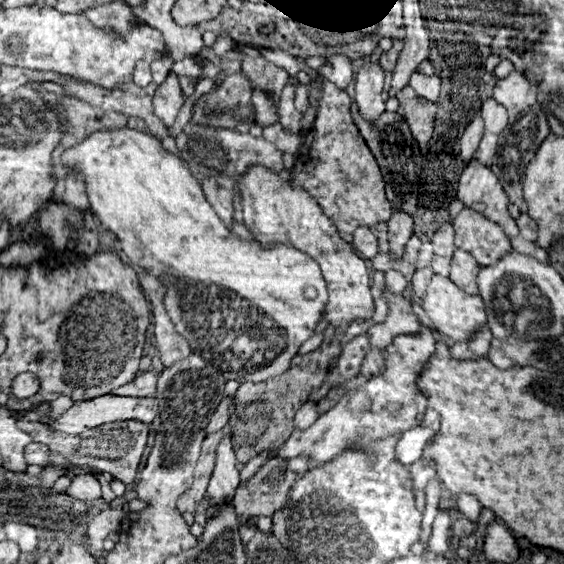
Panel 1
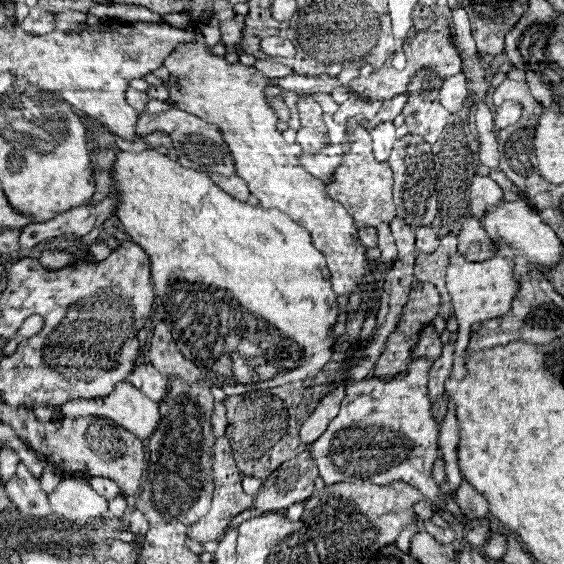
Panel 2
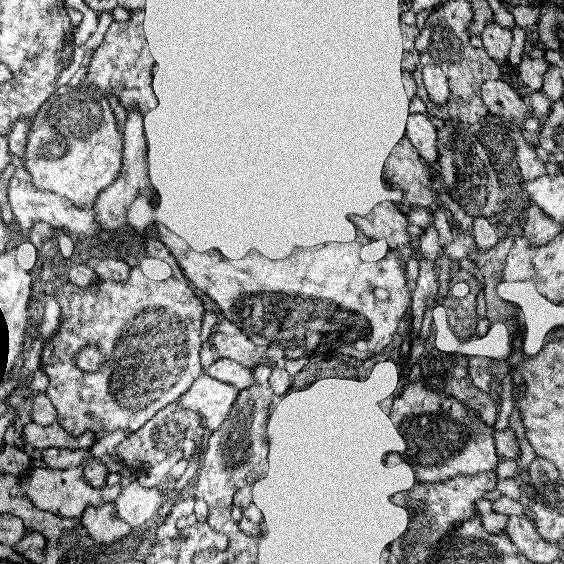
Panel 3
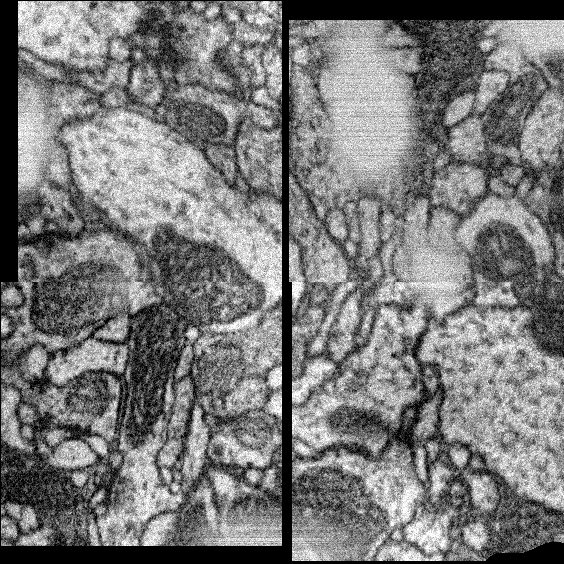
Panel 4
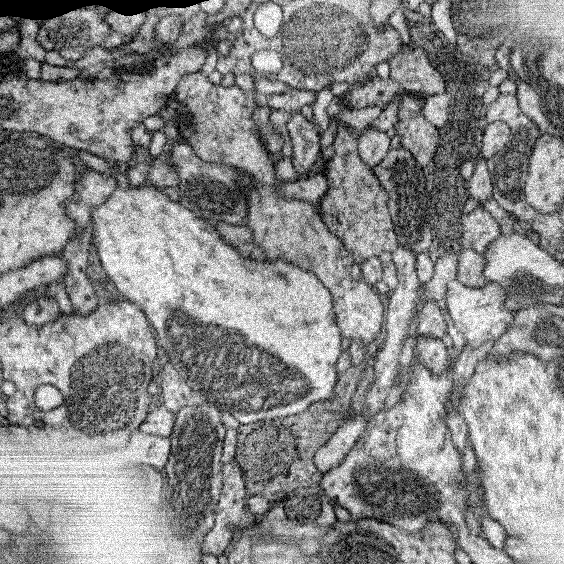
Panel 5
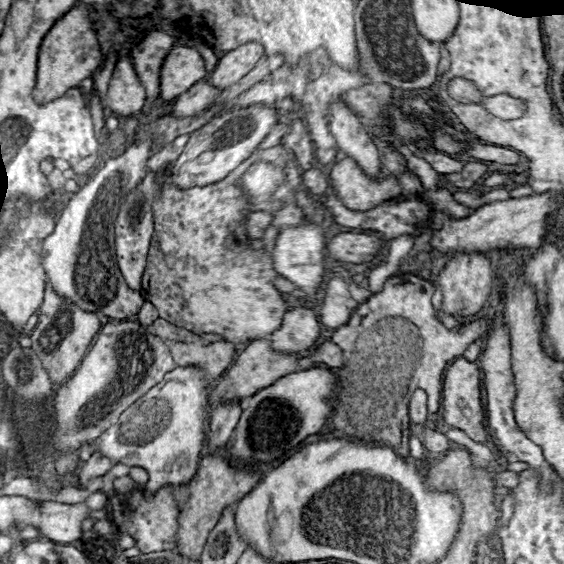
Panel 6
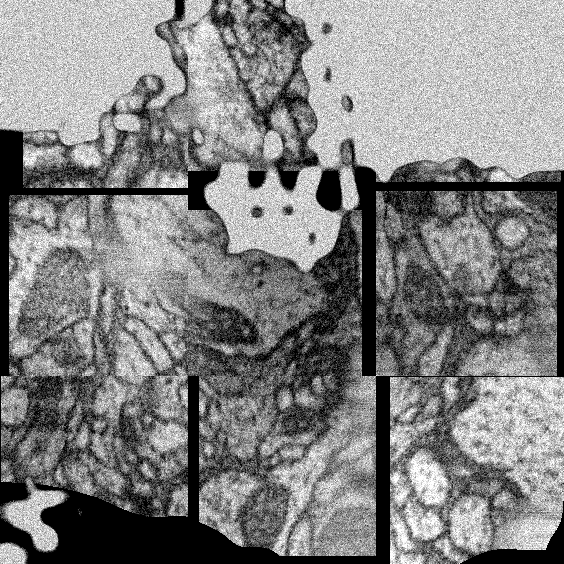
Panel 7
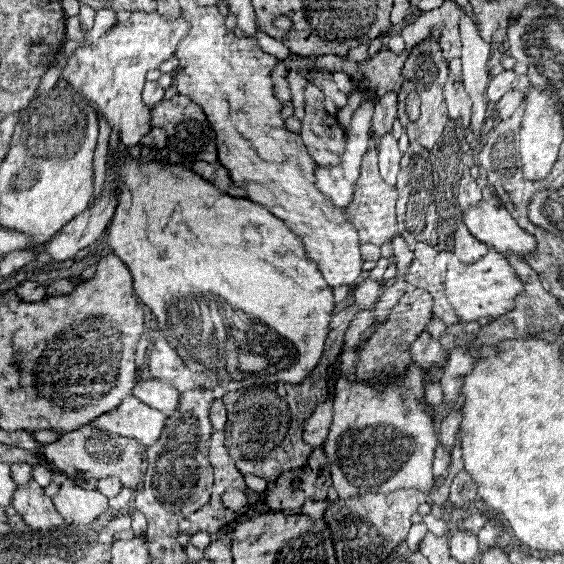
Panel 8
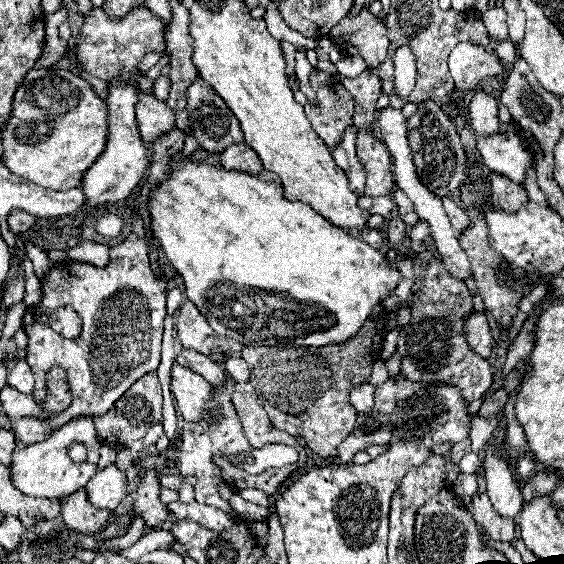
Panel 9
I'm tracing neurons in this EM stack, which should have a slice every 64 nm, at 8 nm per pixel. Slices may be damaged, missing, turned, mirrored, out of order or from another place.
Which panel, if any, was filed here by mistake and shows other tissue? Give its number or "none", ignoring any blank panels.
6

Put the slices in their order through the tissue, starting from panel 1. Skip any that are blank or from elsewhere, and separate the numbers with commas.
1, 4, 5, 2, 8, 3, 9, 7

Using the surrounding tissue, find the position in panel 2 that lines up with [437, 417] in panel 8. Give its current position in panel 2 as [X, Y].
[439, 424]

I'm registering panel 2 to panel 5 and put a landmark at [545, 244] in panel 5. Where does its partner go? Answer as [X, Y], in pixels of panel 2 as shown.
[549, 218]

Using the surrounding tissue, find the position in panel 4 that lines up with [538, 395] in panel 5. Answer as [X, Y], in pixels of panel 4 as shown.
[516, 344]

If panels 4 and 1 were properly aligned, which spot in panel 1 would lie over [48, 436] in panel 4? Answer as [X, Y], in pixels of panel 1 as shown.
[56, 472]

